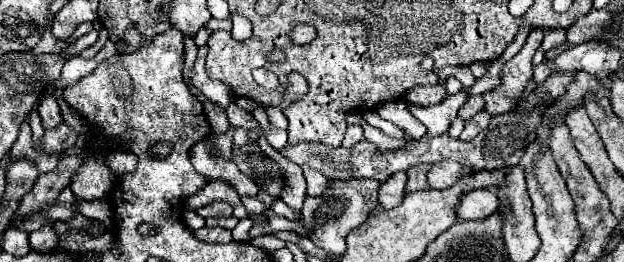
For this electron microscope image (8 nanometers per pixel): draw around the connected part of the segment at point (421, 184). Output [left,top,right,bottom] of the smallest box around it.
[406,164,430,192]

